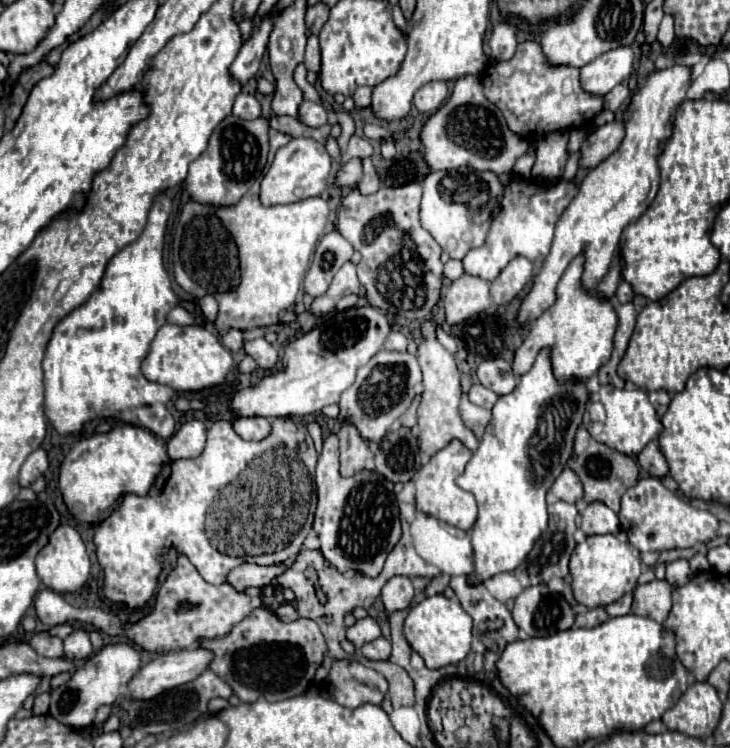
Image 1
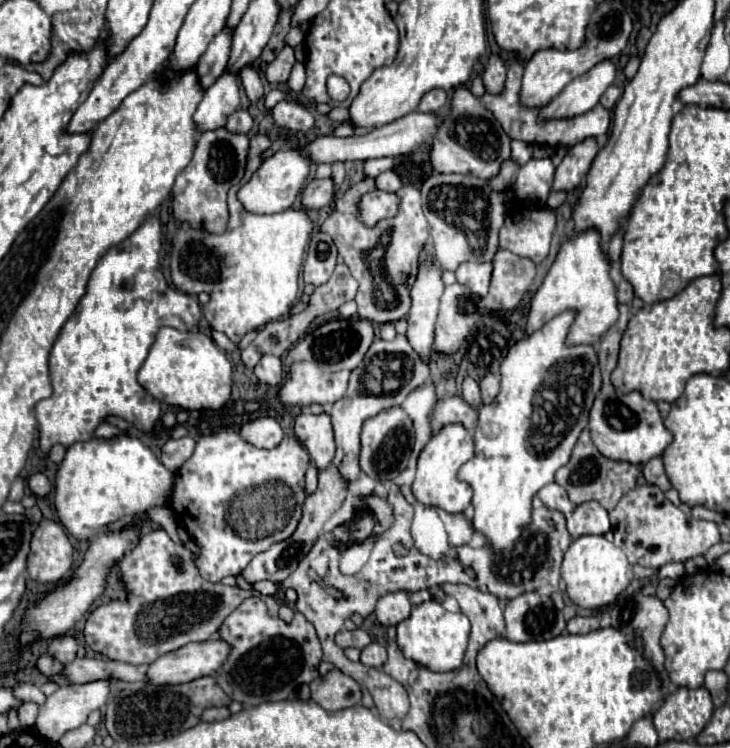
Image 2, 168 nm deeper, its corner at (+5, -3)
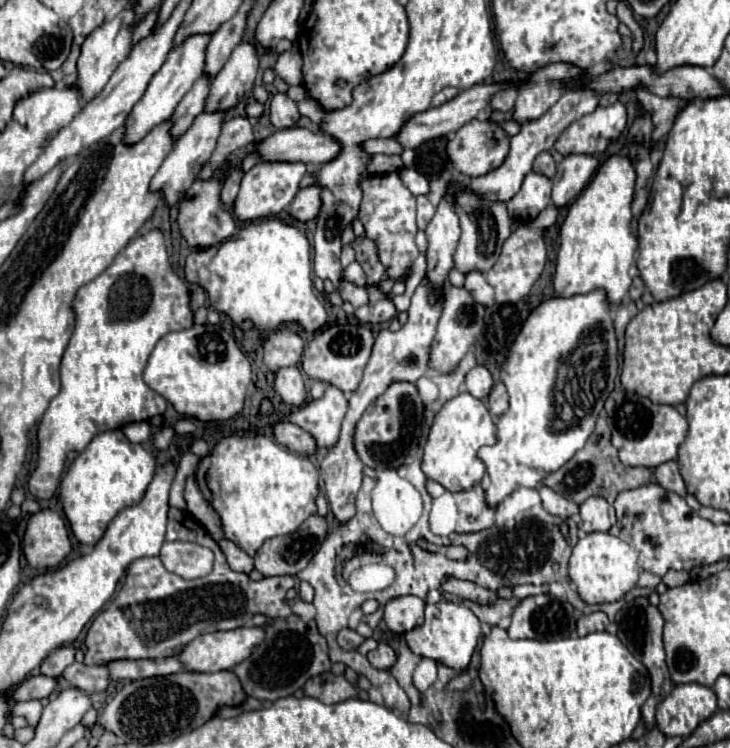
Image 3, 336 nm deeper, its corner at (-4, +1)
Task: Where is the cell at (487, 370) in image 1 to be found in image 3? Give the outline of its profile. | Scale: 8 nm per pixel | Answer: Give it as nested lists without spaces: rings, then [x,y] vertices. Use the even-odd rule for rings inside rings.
[[[496,383],[490,391],[490,397],[488,397],[488,407],[490,407],[490,413],[494,417],[502,417],[504,411],[508,409],[508,393],[506,393],[506,387],[504,383]]]

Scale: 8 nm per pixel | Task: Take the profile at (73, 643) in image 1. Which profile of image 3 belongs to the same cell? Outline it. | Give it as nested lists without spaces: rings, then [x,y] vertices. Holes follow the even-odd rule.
[[[72,645],[58,647],[44,659],[44,663],[40,665],[40,673],[48,677],[58,677],[70,663],[74,663],[74,647]]]

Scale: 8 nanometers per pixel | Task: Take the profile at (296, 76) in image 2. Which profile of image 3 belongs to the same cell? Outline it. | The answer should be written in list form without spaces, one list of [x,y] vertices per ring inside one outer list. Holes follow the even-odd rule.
[[[292,41],[292,47],[278,55],[274,73],[282,77],[288,85],[300,85],[302,83],[302,55],[298,51],[296,41]]]

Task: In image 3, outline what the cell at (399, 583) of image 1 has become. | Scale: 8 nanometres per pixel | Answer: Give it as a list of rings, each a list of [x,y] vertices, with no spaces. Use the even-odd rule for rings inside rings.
[[[402,595],[386,603],[384,621],[392,633],[408,633],[424,623],[426,603],[414,595]]]

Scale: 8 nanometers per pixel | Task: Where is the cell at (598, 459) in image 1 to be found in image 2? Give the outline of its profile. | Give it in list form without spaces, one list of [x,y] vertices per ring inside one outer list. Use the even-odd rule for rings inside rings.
[[[583,429],[577,445],[573,449],[571,461],[565,467],[561,467],[561,471],[557,471],[555,481],[561,483],[561,487],[565,487],[569,491],[569,499],[573,499],[575,505],[593,499],[593,501],[601,503],[607,511],[611,511],[617,505],[617,501],[621,499],[621,495],[637,485],[637,475],[639,475],[639,471],[635,465],[631,465],[631,463],[625,465],[621,461],[613,461],[613,459],[607,459],[605,455],[601,455],[597,451],[597,447],[593,447],[589,431]],[[625,469],[627,469],[627,475],[625,475]]]

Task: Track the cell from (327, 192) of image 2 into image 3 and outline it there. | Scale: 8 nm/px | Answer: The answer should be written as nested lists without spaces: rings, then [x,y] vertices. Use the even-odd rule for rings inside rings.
[[[310,185],[302,191],[298,191],[298,195],[294,197],[294,201],[288,207],[288,215],[296,221],[310,221],[318,215],[318,207],[320,207],[320,187]]]

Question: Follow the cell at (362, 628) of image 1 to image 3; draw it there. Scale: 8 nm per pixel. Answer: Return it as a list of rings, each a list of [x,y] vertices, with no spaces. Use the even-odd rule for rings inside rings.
[[[342,629],[338,633],[338,645],[344,649],[344,651],[350,651],[350,649],[358,649],[358,645],[364,641],[364,637],[360,637],[356,631],[352,629]]]

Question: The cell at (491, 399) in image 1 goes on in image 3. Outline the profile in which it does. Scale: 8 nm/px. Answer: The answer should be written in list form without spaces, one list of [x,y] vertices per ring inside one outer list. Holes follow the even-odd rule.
[[[476,365],[468,375],[466,375],[466,387],[468,387],[468,393],[472,393],[474,397],[478,399],[484,399],[490,389],[492,389],[492,373],[484,367],[484,365]]]

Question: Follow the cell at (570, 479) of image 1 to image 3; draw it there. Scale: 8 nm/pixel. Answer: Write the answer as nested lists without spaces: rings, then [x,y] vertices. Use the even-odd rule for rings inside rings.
[[[538,487],[538,493],[540,493],[540,499],[542,499],[542,505],[544,509],[550,513],[550,515],[556,515],[560,519],[568,519],[572,515],[578,513],[578,505],[562,495],[558,495],[556,491],[552,491],[550,487]]]

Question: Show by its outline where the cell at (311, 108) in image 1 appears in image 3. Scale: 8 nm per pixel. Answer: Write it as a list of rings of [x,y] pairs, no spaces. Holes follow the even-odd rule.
[[[278,93],[272,97],[270,101],[270,123],[276,127],[276,129],[288,129],[288,127],[294,127],[300,119],[300,113],[296,109],[296,103],[284,95],[284,93]]]

